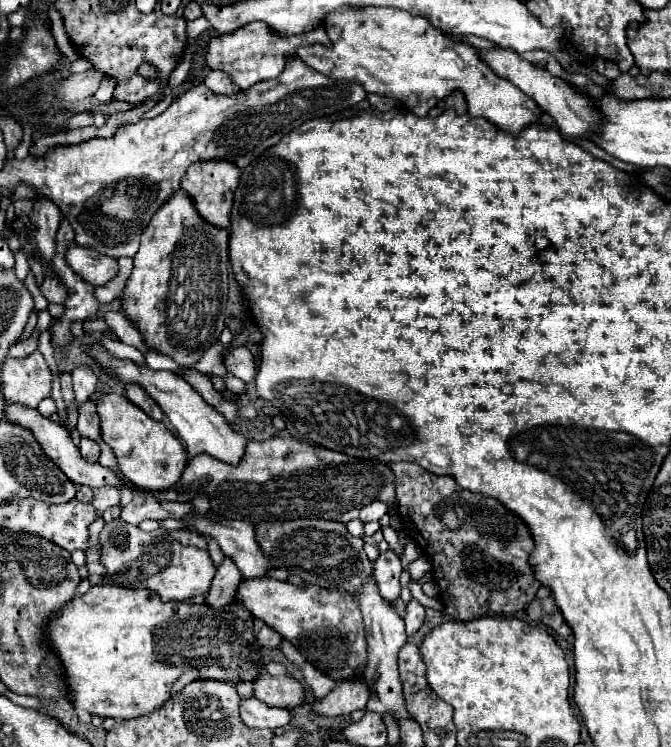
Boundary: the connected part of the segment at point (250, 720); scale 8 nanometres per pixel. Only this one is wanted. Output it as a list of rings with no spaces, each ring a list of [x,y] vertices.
[[[249,698],[249,700],[241,700],[241,720],[249,728],[275,730],[291,724],[291,712],[283,708],[271,708],[261,700]]]

